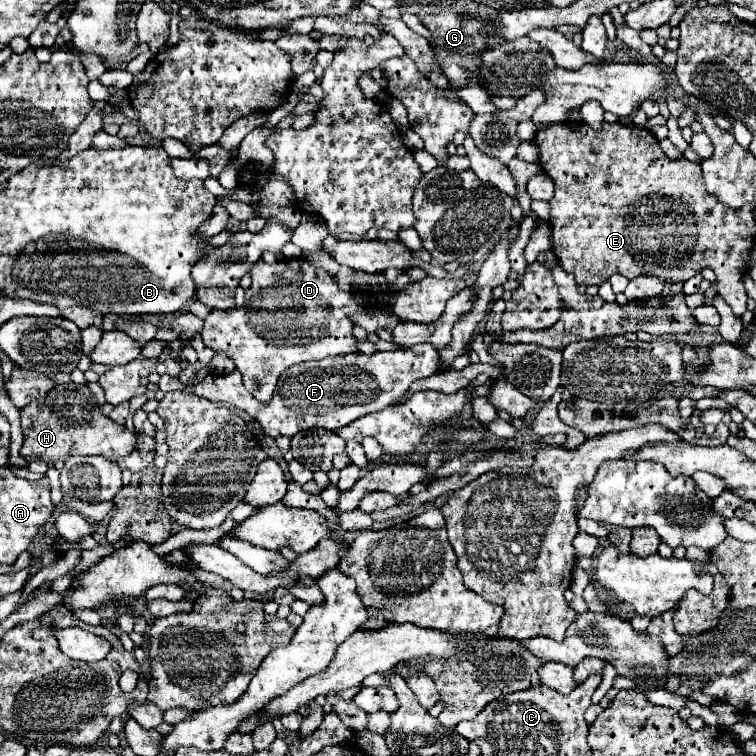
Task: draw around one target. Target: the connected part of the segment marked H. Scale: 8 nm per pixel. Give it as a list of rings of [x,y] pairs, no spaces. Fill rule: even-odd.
[[[57,385],[43,399],[31,399],[21,411],[23,427],[23,447],[21,455],[27,461],[59,461],[69,455],[103,455],[107,459],[127,457],[139,443],[139,431],[129,431],[125,425],[115,423],[111,417],[101,413],[101,407],[95,403],[95,397],[87,395],[89,389],[79,385],[77,389],[67,389],[67,385]],[[81,393],[81,399],[77,399]]]

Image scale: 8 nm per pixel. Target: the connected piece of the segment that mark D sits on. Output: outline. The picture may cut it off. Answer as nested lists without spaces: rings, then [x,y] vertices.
[[[259,259],[259,263],[251,265],[251,279],[253,283],[247,289],[245,305],[227,311],[211,311],[203,323],[201,337],[207,347],[213,351],[223,351],[235,361],[239,373],[243,375],[243,383],[253,397],[263,403],[269,401],[281,373],[295,363],[357,351],[357,339],[353,335],[355,323],[349,319],[349,315],[365,311],[365,295],[343,291],[335,277],[309,265],[305,259],[281,259],[275,263],[265,263]]]

